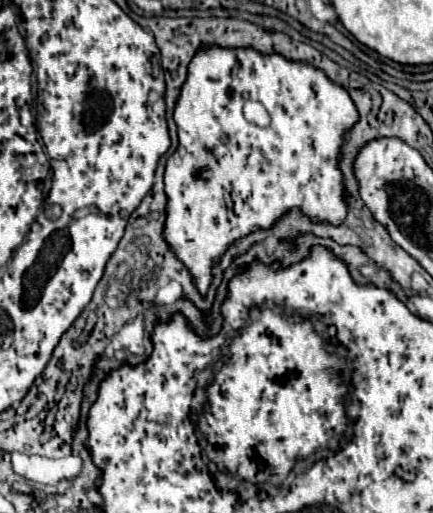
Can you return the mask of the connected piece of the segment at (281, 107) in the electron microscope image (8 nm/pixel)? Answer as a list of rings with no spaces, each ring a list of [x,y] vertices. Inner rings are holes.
[[[205,46],[189,62],[187,80],[181,86],[173,118],[179,132],[179,146],[165,168],[167,208],[163,240],[175,258],[185,264],[201,296],[207,296],[213,282],[213,266],[219,264],[231,244],[251,232],[273,228],[291,208],[299,208],[309,220],[317,220],[317,224],[345,222],[349,192],[339,160],[349,128],[357,124],[359,116],[349,92],[319,68],[285,60],[277,52],[263,54],[255,48]],[[247,100],[259,100],[267,108],[271,116],[269,128],[259,128],[243,118],[243,104]]]

